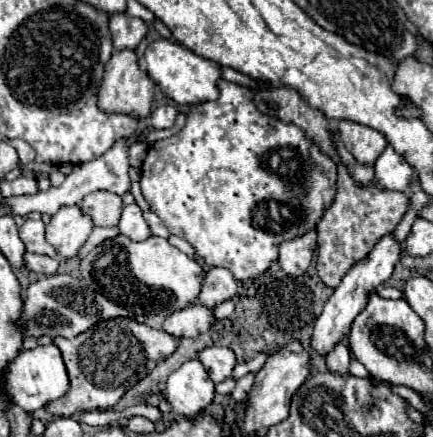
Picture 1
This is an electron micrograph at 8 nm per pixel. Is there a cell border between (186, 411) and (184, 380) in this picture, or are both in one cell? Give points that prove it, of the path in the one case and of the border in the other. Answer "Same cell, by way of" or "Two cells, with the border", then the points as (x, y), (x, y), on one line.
Same cell, by way of (187, 408), (181, 395)

